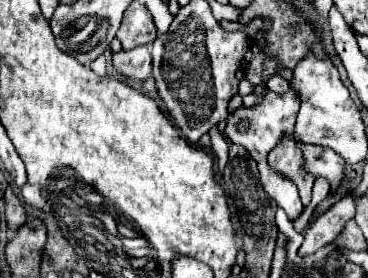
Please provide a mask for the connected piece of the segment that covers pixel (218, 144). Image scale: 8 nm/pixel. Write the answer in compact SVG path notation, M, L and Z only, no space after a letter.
M218 126L210 128L210 138L212 138L212 150L214 150L214 156L216 156L218 168L222 170L224 168L224 162L228 160L228 142L222 138Z

